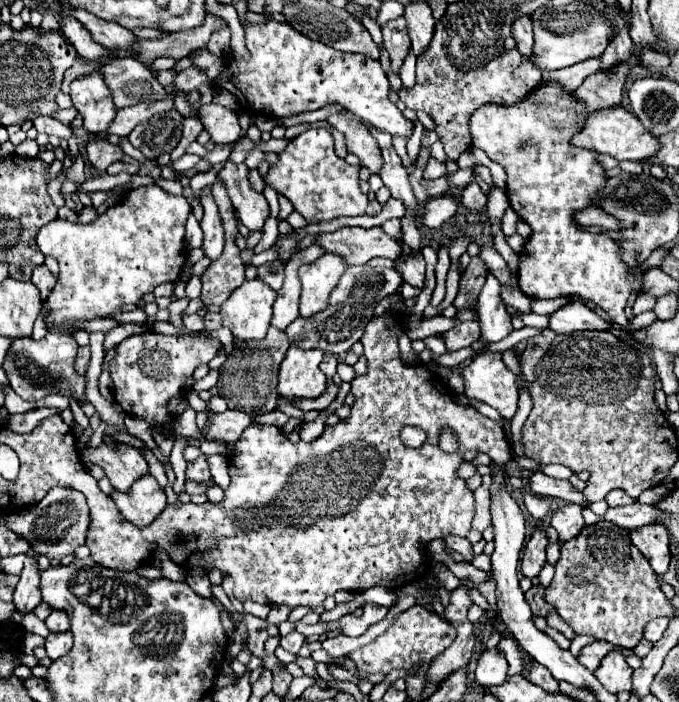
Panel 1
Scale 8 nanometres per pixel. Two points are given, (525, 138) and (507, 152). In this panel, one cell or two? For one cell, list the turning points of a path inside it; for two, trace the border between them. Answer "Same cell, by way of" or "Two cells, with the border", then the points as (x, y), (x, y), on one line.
Same cell, by way of (512, 139)

